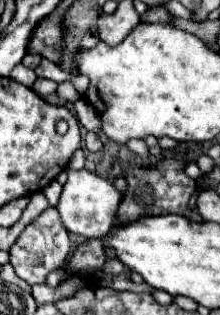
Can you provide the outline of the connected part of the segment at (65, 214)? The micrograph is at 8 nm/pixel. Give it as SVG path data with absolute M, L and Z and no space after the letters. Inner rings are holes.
M85 169L67 171L67 173L69 173L69 179L63 185L63 193L61 193L59 207L57 207L61 219L65 221L65 227L71 233L85 235L87 239L105 237L109 233L109 229L113 227L113 219L117 215L117 207L123 199L123 193L117 191L111 181L107 181L103 177L97 177L97 175L93 175Z

